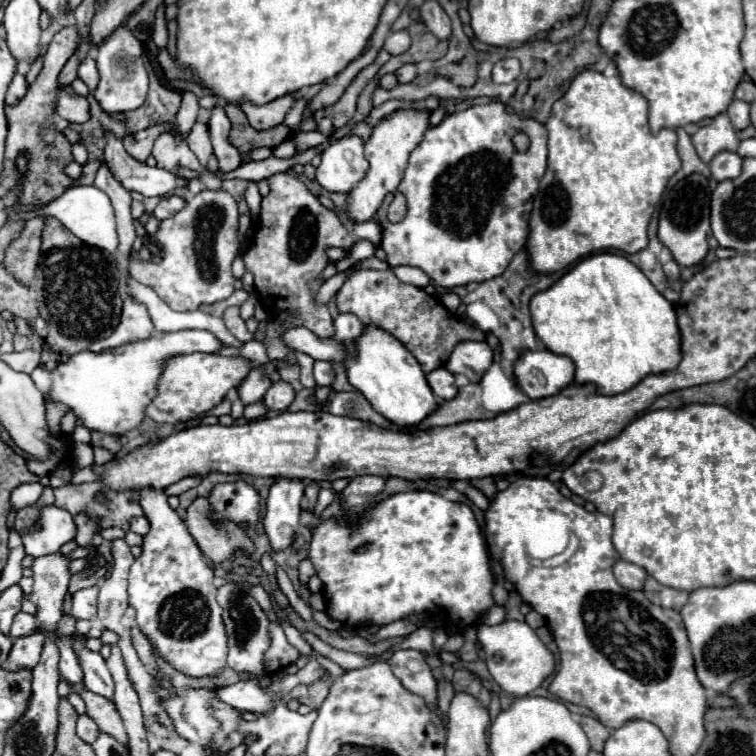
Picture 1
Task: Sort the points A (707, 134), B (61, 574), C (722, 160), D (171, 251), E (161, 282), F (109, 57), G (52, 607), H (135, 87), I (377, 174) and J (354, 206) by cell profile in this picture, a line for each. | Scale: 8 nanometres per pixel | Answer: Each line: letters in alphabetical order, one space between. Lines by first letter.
A
B G
C
D E
F H
I J

